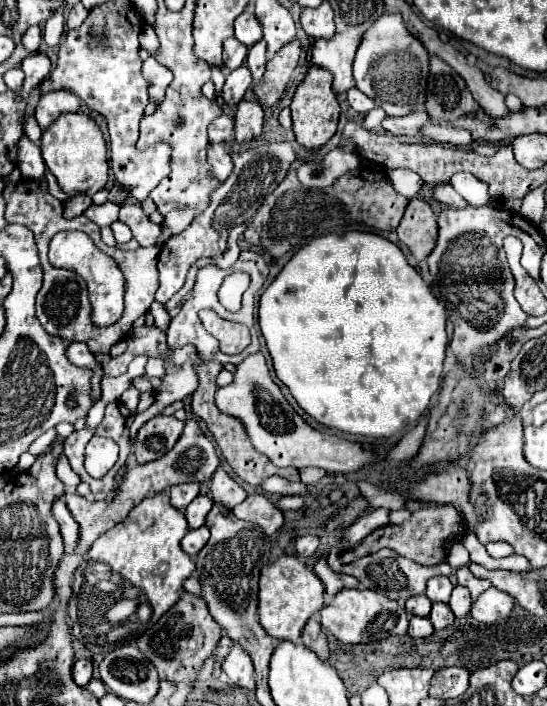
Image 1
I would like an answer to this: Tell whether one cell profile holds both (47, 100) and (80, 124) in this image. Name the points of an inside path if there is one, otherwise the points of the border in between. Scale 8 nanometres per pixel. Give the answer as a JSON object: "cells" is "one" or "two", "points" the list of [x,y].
{"cells":"two","points":[[43,132],[47,128],[50,128],[50,125],[53,125],[58,120],[58,117],[61,117],[63,114],[77,113],[82,110]]}

